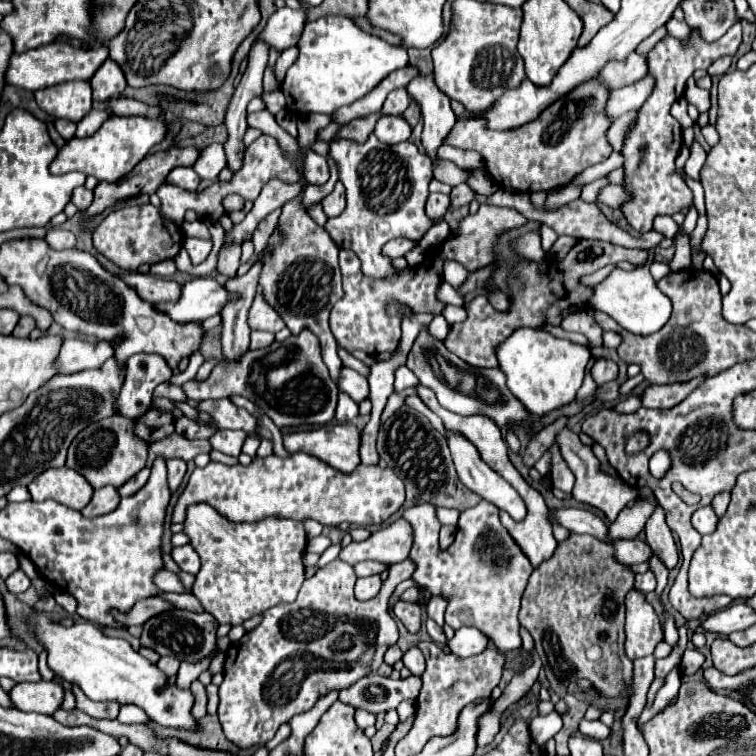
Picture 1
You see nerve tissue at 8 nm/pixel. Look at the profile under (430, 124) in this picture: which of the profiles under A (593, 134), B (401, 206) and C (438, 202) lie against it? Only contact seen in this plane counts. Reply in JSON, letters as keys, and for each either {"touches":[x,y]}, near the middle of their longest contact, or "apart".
{"A":{"touches":[450,131]},"B":{"touches":[428,157]},"C":"apart"}

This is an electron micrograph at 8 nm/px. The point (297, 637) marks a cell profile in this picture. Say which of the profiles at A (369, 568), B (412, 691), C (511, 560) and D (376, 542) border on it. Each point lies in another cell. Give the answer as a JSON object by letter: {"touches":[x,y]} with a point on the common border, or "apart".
{"A":{"touches":[354,572]},"B":{"touches":[357,680]},"C":{"touches":[414,566]},"D":{"touches":[345,562]}}

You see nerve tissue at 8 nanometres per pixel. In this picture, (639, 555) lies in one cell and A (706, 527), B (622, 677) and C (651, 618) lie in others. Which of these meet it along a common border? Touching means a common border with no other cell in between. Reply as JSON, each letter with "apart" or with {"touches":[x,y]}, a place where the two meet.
{"A":"apart","B":{"touches":[618,560]},"C":"apart"}

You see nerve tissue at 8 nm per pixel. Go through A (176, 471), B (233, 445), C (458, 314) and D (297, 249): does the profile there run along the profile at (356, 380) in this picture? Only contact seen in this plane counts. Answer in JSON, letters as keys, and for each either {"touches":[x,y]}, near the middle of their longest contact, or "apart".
{"A":"apart","B":"apart","C":"apart","D":{"touches":[339,374]}}

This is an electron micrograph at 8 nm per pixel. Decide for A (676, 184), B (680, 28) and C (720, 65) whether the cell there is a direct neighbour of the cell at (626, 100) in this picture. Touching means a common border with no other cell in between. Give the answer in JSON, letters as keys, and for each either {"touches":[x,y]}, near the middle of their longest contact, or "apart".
{"A":{"touches":[650,92]},"B":"apart","C":"apart"}

